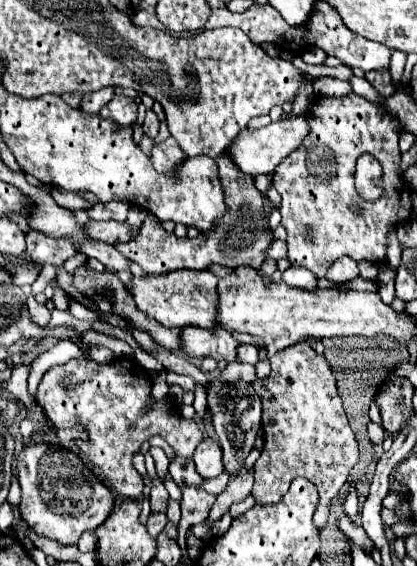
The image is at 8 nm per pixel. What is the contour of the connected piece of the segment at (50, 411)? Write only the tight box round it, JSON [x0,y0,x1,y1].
[35,356,203,498]

